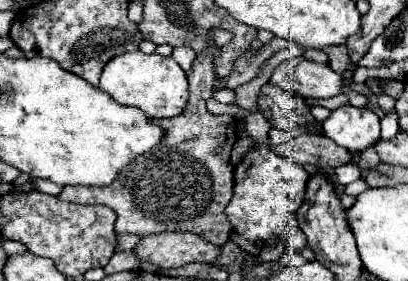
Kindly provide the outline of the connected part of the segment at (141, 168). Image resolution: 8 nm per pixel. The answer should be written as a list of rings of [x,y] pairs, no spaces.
[[[217,46],[205,48],[193,60],[193,68],[189,70],[189,104],[187,110],[177,118],[157,120],[167,134],[165,140],[153,148],[149,154],[139,156],[131,162],[117,180],[105,188],[81,188],[81,186],[67,186],[59,194],[61,200],[77,202],[77,204],[103,204],[117,214],[115,232],[117,234],[159,234],[159,232],[193,232],[203,240],[209,240],[215,246],[221,246],[229,240],[231,224],[225,220],[225,206],[233,198],[233,164],[229,160],[229,152],[237,140],[237,120],[231,114],[211,114],[205,108],[205,102],[213,96],[219,76],[213,72],[213,56],[217,54]]]

